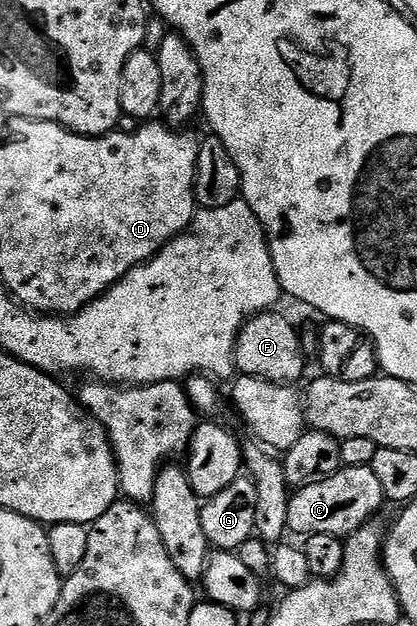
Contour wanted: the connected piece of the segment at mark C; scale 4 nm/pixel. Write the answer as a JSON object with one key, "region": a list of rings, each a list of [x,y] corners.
{"region":[[[341,466],[338,473],[328,475],[314,485],[293,490],[290,495],[290,513],[288,529],[294,536],[353,535],[358,528],[365,526],[368,519],[386,500],[382,493],[382,484],[374,477],[371,467]]]}

